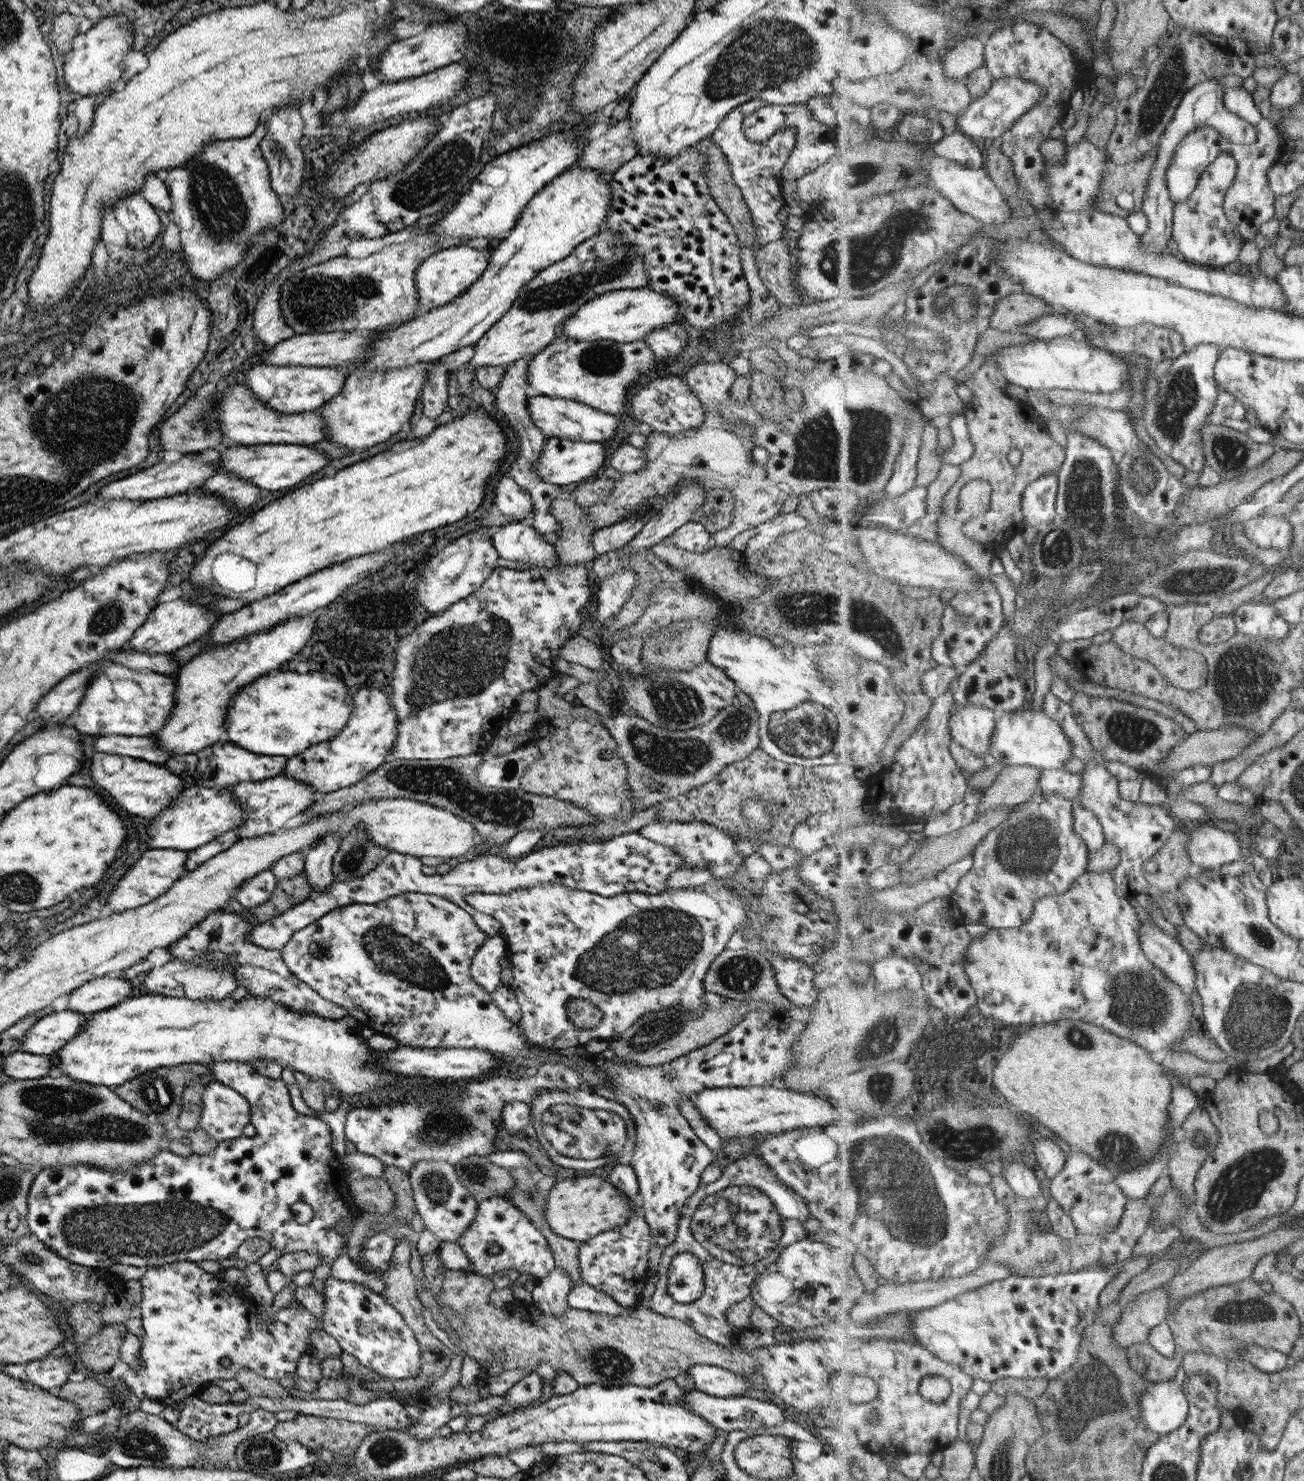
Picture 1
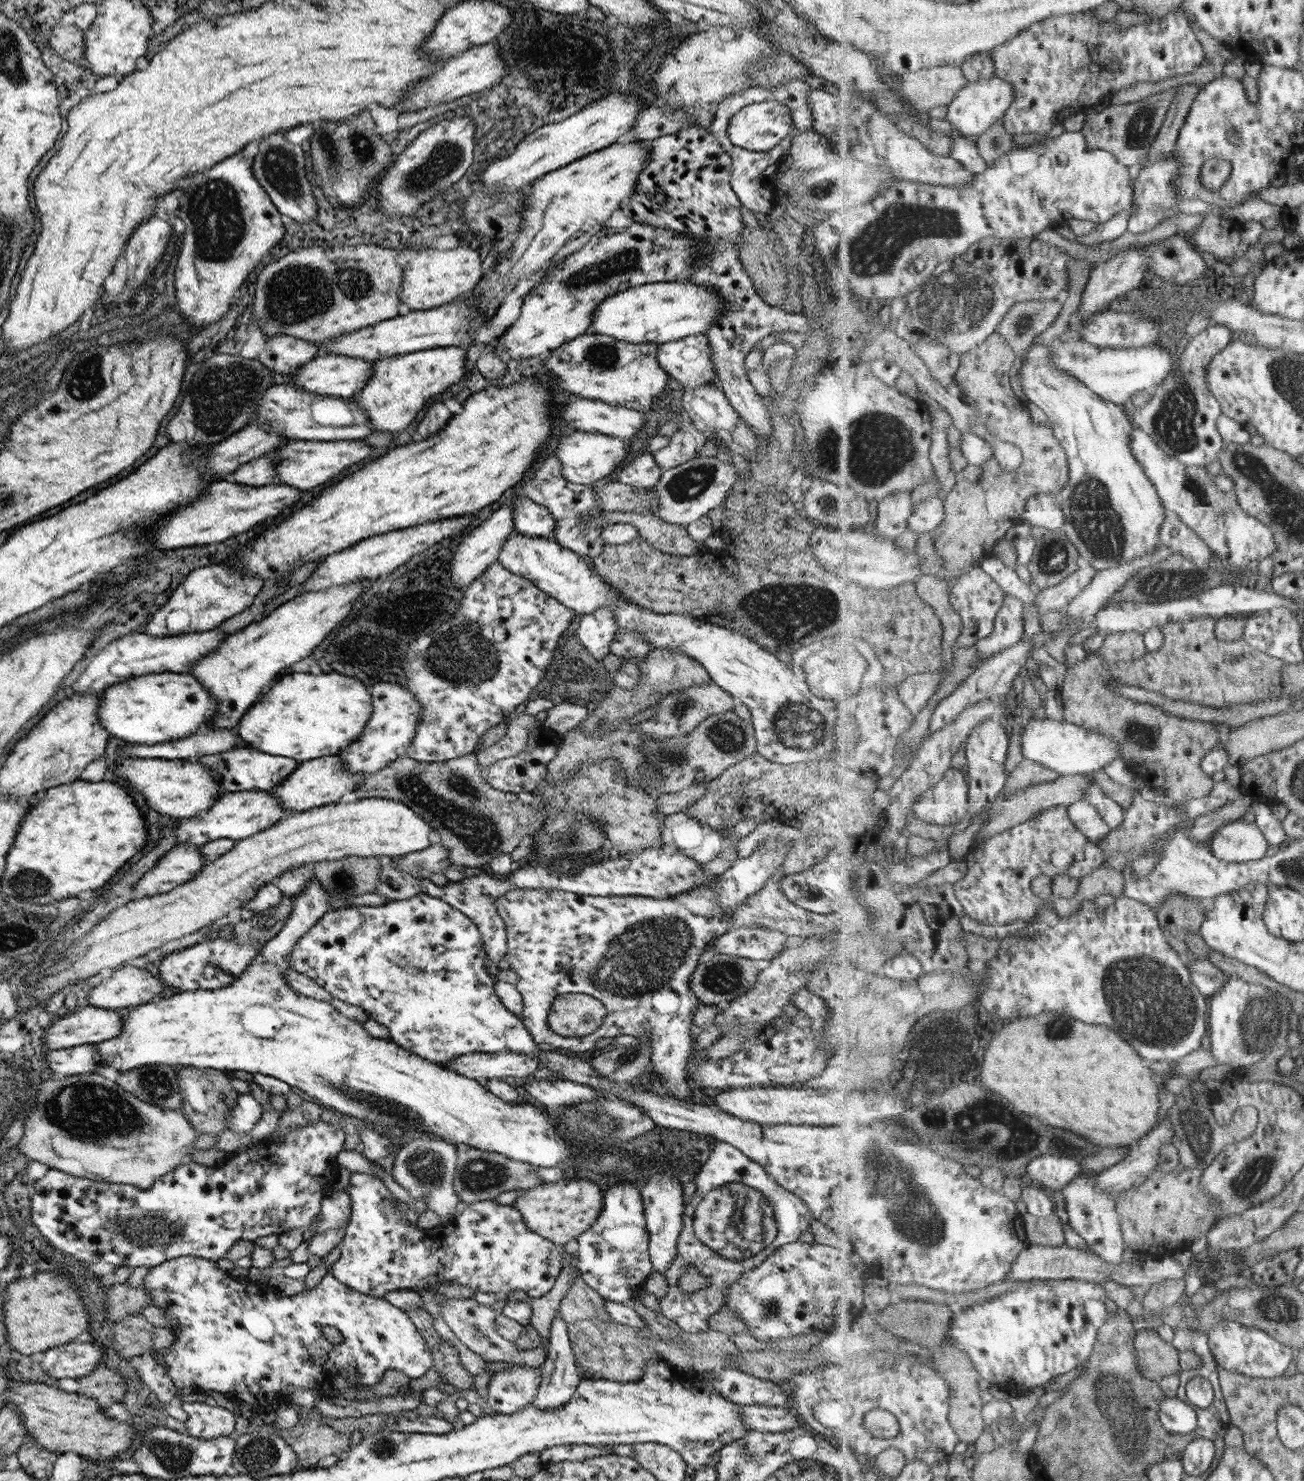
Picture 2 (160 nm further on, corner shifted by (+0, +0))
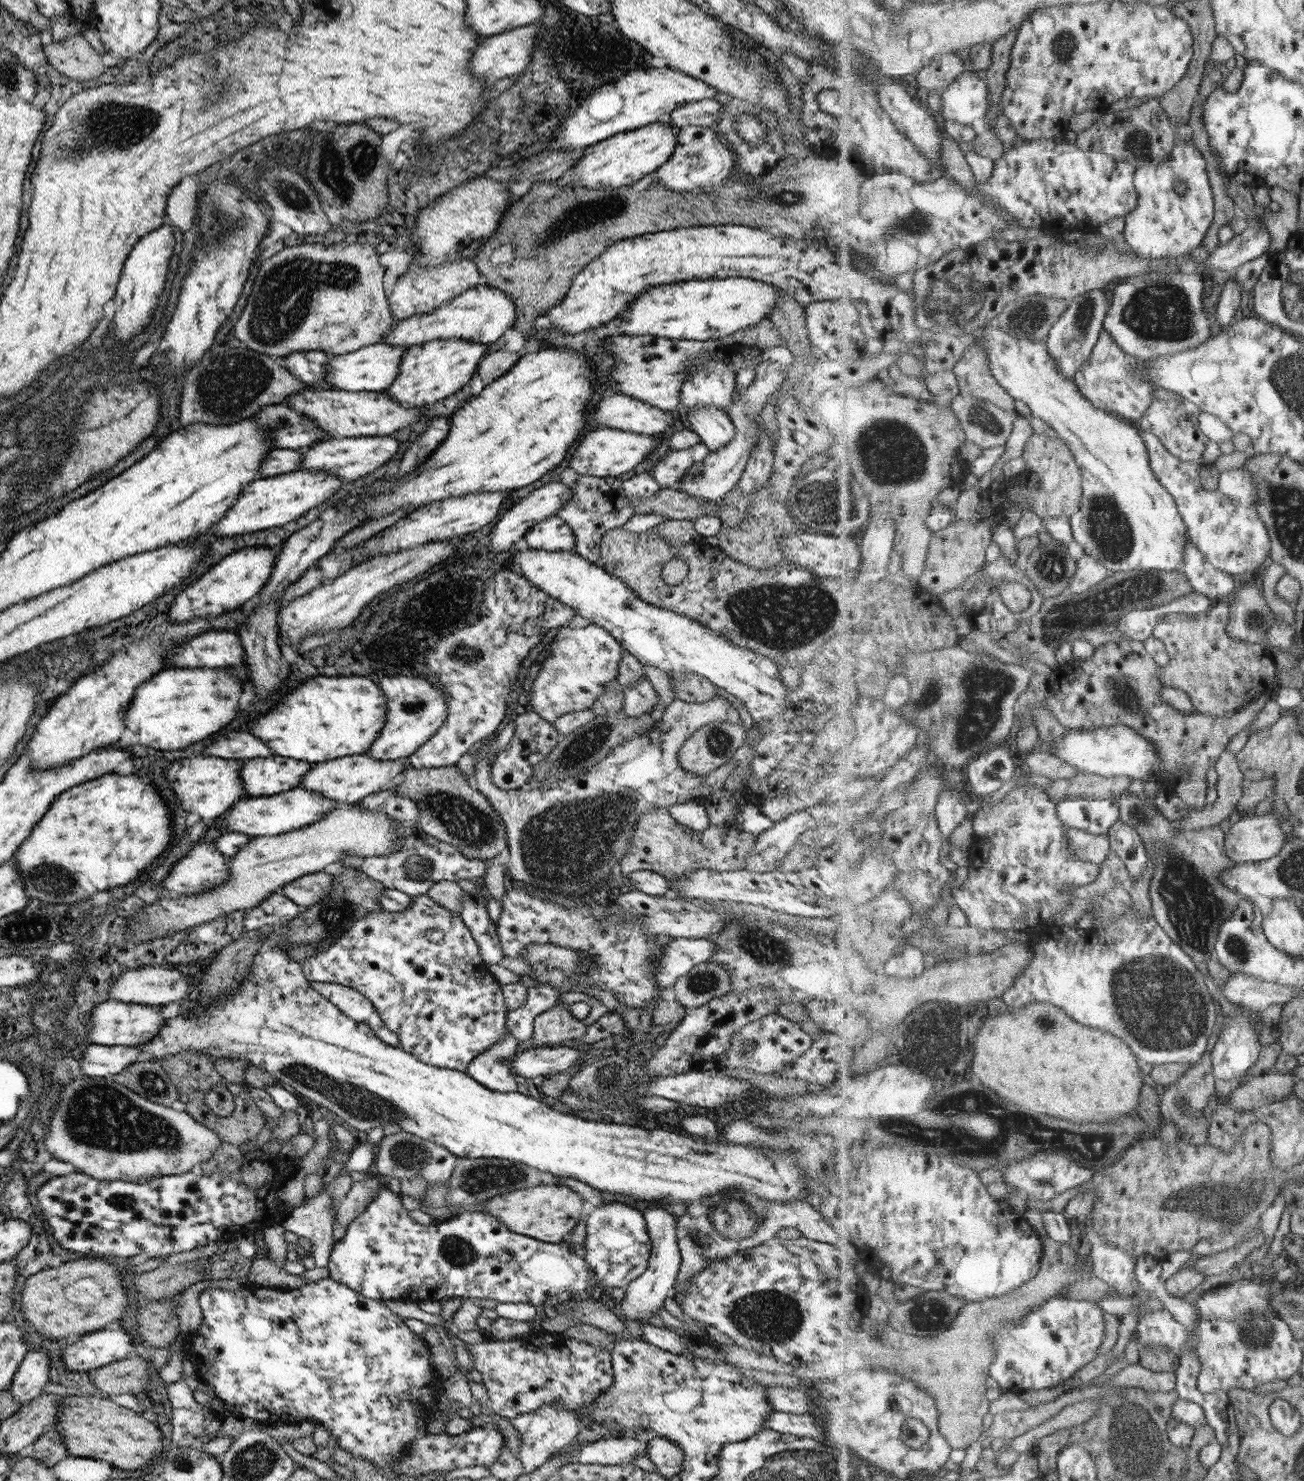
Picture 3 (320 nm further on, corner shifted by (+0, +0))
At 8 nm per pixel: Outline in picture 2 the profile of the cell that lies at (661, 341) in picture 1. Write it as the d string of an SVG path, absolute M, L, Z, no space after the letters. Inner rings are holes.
M692 334L657 346L658 365L684 391L716 381L710 344L705 335Z

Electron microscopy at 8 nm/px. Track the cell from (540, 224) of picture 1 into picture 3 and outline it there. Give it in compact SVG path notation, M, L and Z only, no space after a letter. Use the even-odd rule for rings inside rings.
M657 120L645 126L618 132L583 149L576 165L558 179L566 187L589 187L609 190L631 184L645 174L653 173L669 160L676 143L676 130L669 124Z

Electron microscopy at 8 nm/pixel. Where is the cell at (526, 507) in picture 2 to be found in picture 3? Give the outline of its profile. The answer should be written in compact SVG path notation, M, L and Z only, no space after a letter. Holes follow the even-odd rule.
M555 515L533 525L523 538L528 548L533 550L546 550L547 552L564 550L569 552L573 551L575 546L573 532L567 524L563 523L561 518L557 518Z

